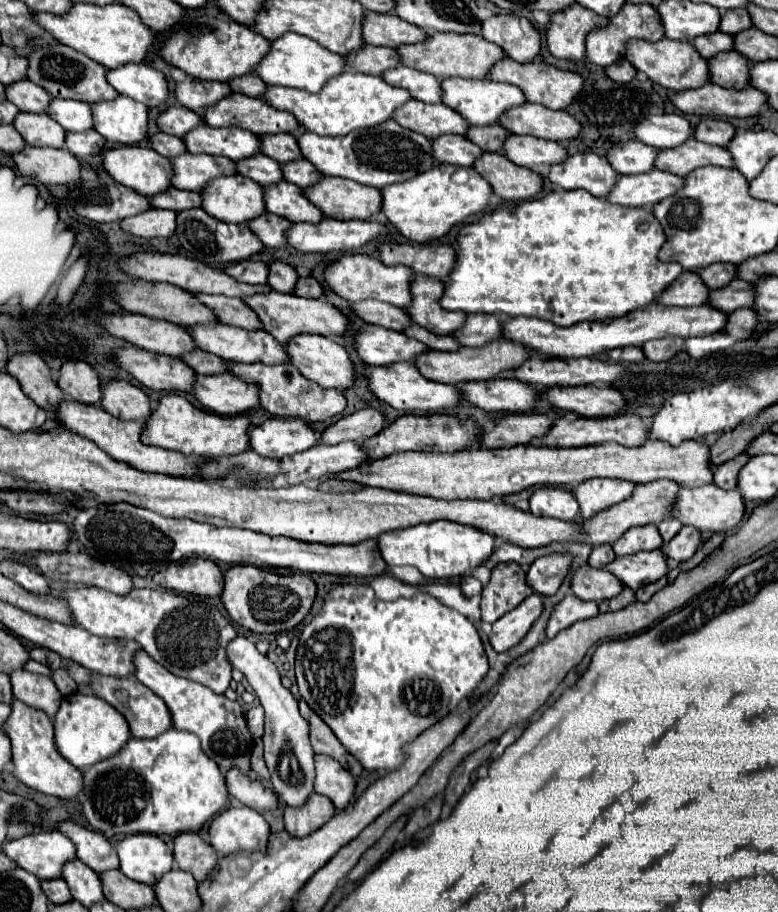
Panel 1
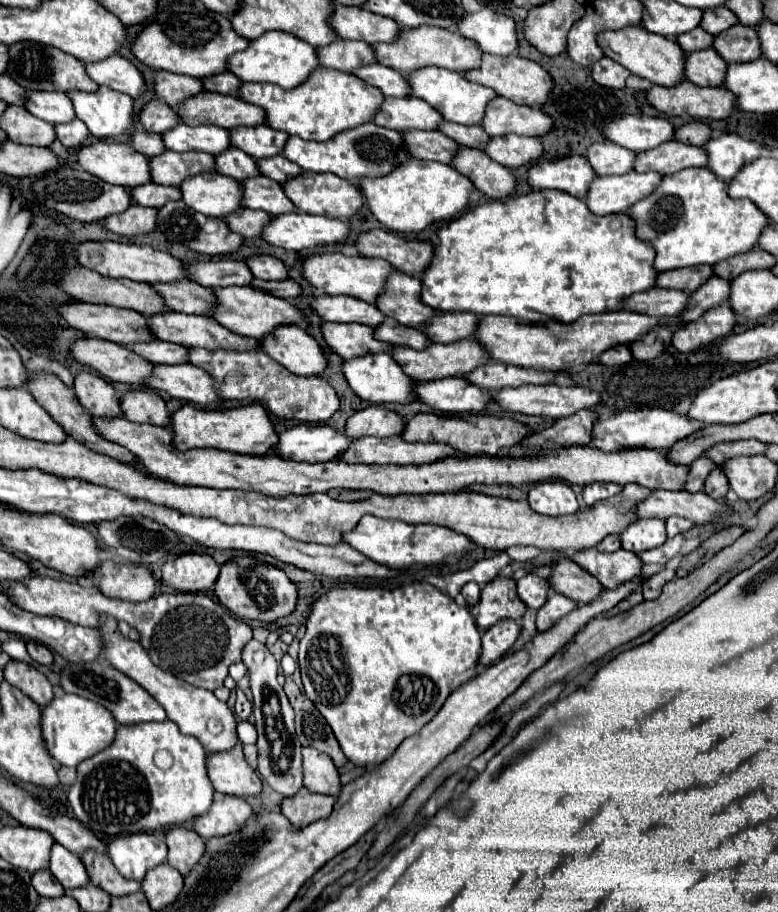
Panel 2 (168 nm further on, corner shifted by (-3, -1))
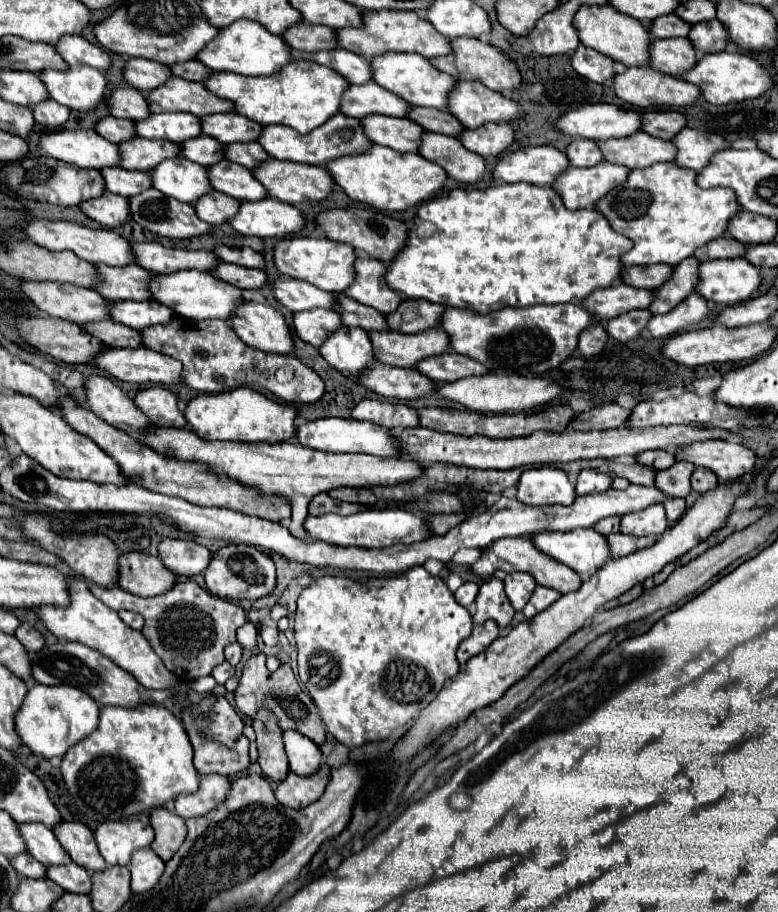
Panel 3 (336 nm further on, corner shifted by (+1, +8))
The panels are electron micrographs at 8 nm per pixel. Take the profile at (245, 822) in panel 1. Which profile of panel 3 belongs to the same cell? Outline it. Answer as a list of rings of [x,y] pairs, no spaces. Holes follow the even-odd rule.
[[[220,774],[202,776],[198,792],[180,794],[174,800],[174,810],[184,820],[200,818],[200,816],[212,812],[216,806],[220,806],[220,802],[224,802],[228,790],[230,790],[230,778],[224,778]]]

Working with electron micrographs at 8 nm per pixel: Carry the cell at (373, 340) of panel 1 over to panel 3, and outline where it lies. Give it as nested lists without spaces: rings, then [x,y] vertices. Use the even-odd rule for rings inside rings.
[[[314,308],[294,314],[294,330],[304,342],[316,348],[320,346],[320,342],[324,342],[324,338],[328,338],[328,334],[332,334],[332,330],[338,330],[340,326],[344,324],[340,322],[340,314],[336,314],[334,310]]]

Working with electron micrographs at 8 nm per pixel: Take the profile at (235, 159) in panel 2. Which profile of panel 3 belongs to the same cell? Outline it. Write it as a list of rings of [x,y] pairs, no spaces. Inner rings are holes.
[[[204,134],[204,136],[184,142],[182,156],[192,162],[200,162],[202,166],[208,168],[208,166],[214,166],[216,162],[224,160],[224,144],[216,142],[216,138],[208,138]]]

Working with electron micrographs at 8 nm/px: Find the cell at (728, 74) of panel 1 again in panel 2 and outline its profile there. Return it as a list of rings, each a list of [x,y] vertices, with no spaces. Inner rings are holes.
[[[702,49],[686,53],[684,75],[690,83],[700,87],[722,87],[726,67],[728,65],[720,59],[720,55],[716,55],[716,51]]]

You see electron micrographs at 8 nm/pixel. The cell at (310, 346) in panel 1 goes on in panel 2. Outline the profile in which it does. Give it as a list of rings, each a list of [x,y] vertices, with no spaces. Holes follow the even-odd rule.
[[[296,325],[276,327],[258,345],[276,363],[296,375],[320,375],[326,369],[326,355],[320,345]]]

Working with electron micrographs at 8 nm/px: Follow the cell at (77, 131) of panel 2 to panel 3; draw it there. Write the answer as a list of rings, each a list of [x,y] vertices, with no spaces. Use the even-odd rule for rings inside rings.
[[[48,100],[48,102],[40,102],[36,106],[32,106],[34,118],[38,124],[42,124],[48,130],[56,130],[62,128],[68,118],[70,118],[70,110],[66,106],[60,106],[56,100]]]

